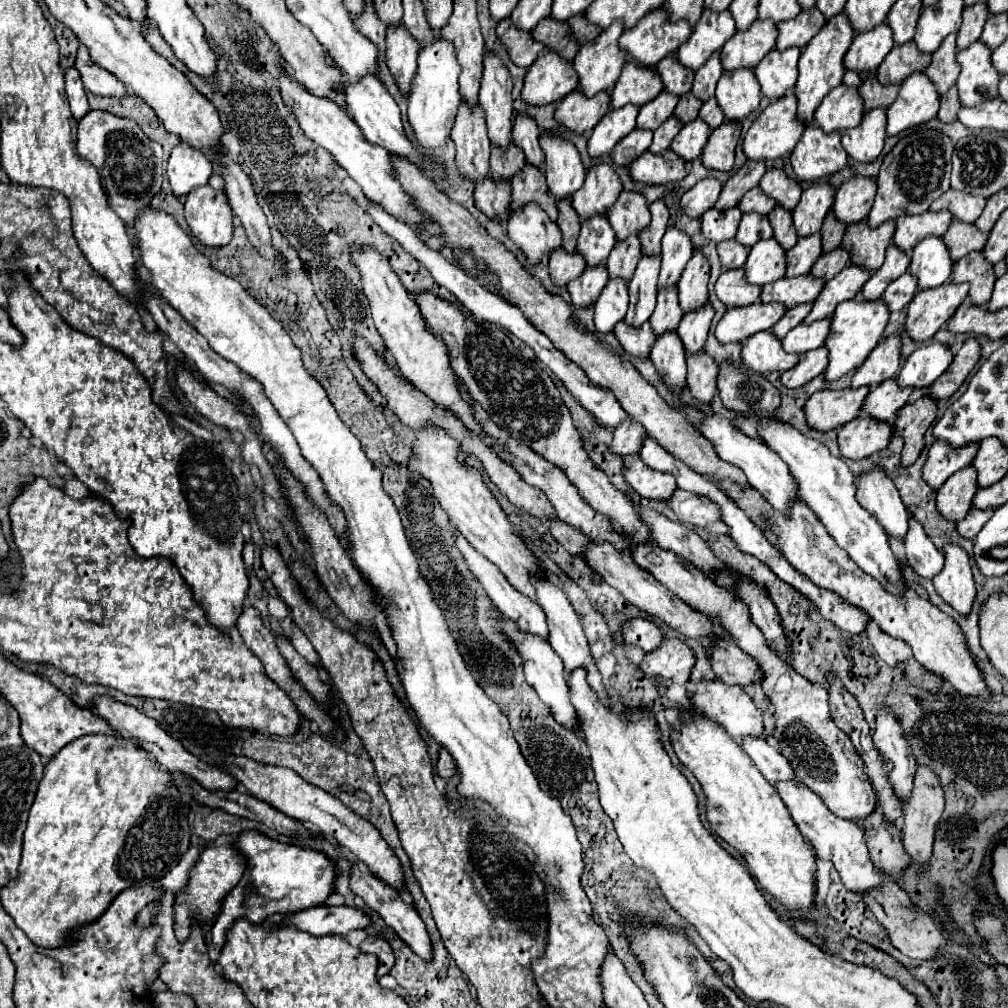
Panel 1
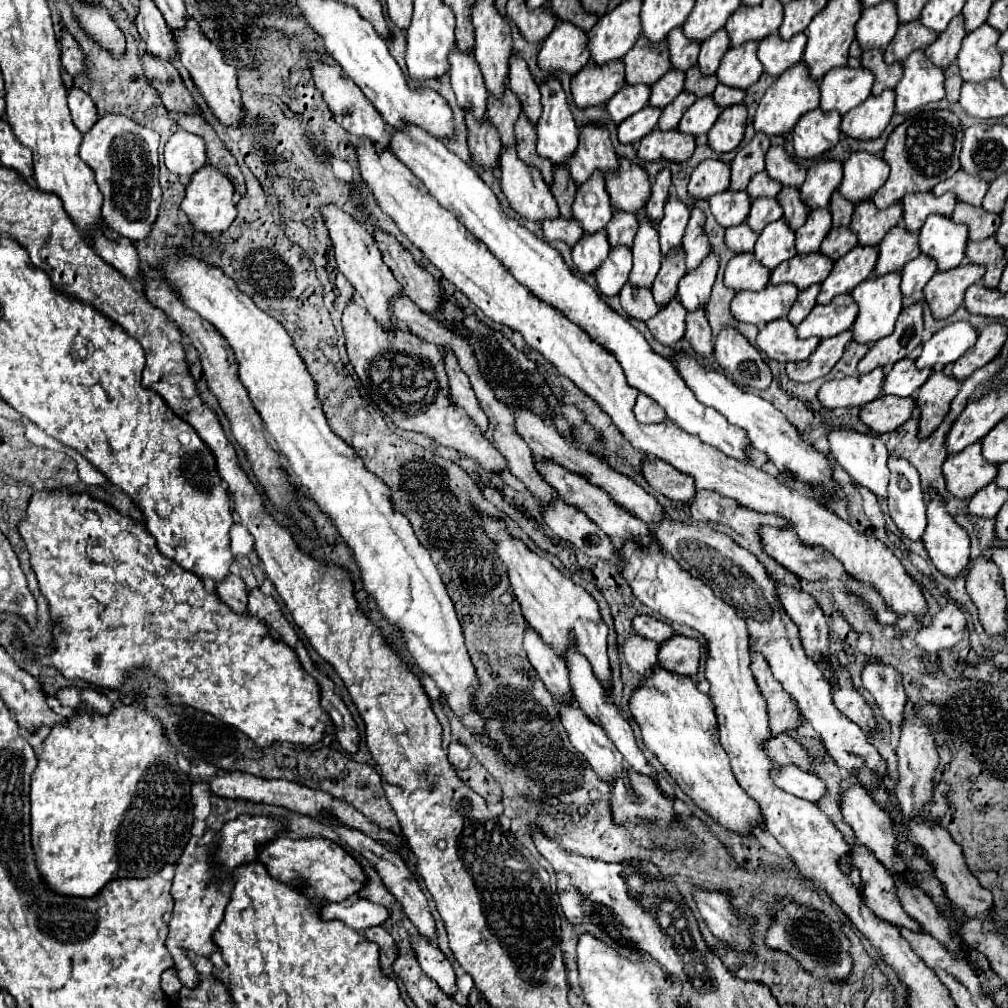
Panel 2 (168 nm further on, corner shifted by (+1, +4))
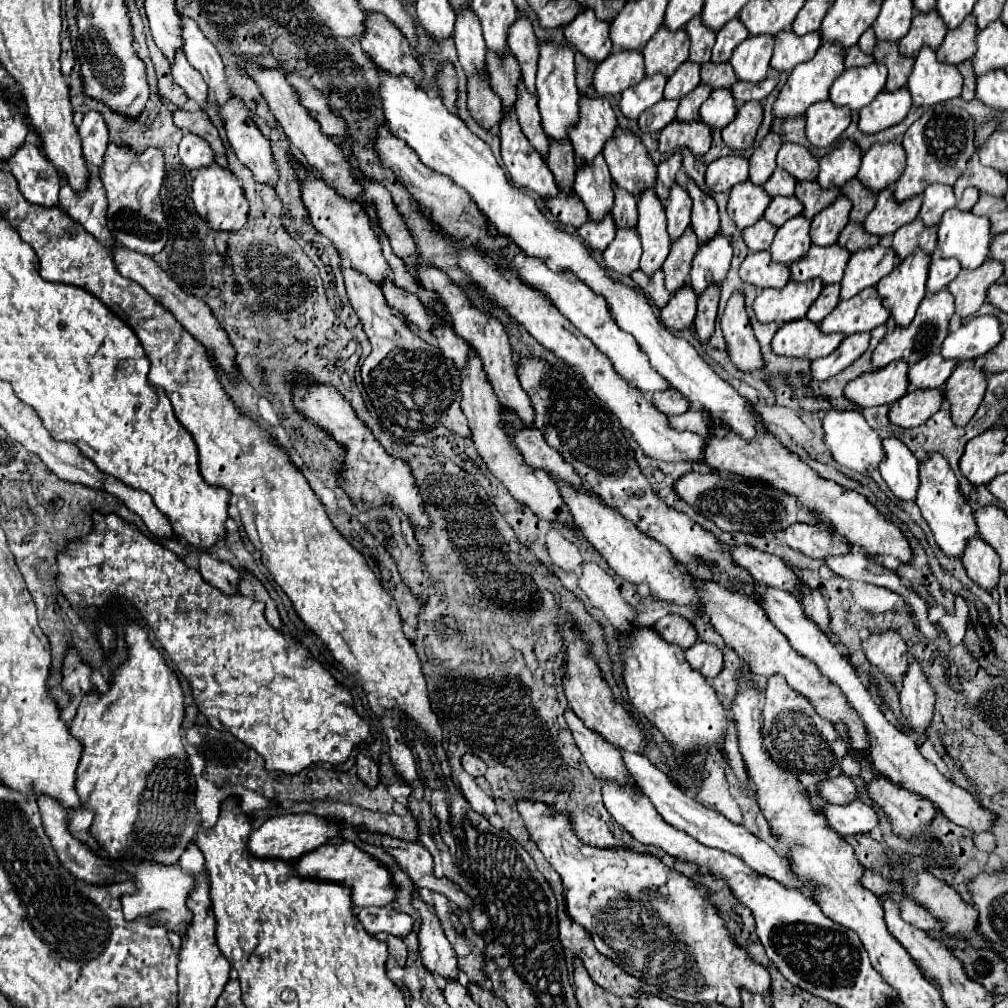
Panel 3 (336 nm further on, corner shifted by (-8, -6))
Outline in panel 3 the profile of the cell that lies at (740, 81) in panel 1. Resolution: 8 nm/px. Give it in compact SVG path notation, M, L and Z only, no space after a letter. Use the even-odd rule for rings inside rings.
M750 36L732 54L730 64L740 82L760 82L766 78L772 58L772 36Z

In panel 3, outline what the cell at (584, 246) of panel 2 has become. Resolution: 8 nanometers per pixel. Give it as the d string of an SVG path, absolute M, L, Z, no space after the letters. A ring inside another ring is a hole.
M606 216L602 222L592 222L590 220L590 224L580 226L578 234L584 242L588 242L588 248L604 252L616 236L616 226L614 226L612 216Z

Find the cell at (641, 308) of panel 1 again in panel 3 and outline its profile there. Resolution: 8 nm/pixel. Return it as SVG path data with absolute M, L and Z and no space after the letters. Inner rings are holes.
M654 190L642 192L638 196L638 226L636 226L640 240L642 240L642 262L640 270L646 276L652 276L656 270L662 270L668 252L670 252L670 238L666 232L666 214L664 206L656 198Z

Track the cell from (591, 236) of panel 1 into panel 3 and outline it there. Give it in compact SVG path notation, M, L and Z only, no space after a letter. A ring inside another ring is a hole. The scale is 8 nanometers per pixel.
M602 154L592 162L592 168L580 168L576 174L574 192L580 196L592 220L604 220L612 214L614 188Z

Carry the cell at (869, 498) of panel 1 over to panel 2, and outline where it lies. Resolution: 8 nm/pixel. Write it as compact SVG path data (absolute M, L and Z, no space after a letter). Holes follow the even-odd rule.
M831 428L827 432L827 440L829 440L829 450L835 456L837 464L853 478L855 484L869 488L871 492L875 492L877 496L887 496L887 480L889 480L889 468L887 468L887 448L883 446L883 442L877 436L871 434L863 434L857 432L853 428Z

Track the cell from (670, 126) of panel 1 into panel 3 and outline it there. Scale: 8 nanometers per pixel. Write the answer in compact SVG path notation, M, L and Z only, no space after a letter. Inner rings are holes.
M698 86L698 88L694 88L694 92L690 92L688 96L684 96L682 100L680 100L680 106L678 106L678 120L680 122L690 122L690 120L698 120L700 116L698 116L698 110L700 110L700 106L708 100L708 96L710 96L710 88L708 86Z

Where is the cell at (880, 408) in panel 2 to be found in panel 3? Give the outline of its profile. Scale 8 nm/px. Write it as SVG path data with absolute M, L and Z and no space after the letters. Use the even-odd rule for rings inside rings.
M908 390L906 396L890 406L888 418L900 428L914 428L936 414L942 400L942 390Z

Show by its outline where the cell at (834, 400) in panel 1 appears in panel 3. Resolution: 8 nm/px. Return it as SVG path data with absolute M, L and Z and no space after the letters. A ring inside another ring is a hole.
M902 360L890 364L888 368L864 374L844 388L846 400L860 408L894 404L906 392L908 392L908 366Z

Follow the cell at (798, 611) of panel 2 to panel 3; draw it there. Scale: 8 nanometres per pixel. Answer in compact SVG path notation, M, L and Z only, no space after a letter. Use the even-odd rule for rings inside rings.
M722 544L722 546L730 550L730 554L734 556L734 562L746 568L758 582L790 592L796 600L800 600L798 586L804 586L804 582L778 556L764 554L750 546L740 546L740 548L728 546L728 544Z

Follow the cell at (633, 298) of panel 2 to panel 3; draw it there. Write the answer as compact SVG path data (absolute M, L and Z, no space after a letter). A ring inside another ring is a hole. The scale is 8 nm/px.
M640 270L634 272L632 280L636 282L636 286L658 306L658 308L664 308L670 300L670 294L668 290L664 288L664 274L662 272L656 272L656 276L644 276Z

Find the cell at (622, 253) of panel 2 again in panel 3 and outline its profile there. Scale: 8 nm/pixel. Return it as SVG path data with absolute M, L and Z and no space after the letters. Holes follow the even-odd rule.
M618 228L608 252L604 252L604 266L612 272L618 272L618 276L632 276L632 272L640 268L640 256L642 246L638 232Z

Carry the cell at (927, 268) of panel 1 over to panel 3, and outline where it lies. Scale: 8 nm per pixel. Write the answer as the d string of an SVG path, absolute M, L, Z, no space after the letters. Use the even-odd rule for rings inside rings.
M956 208L944 212L938 224L938 250L942 258L956 258L964 270L974 270L988 258L990 222Z

